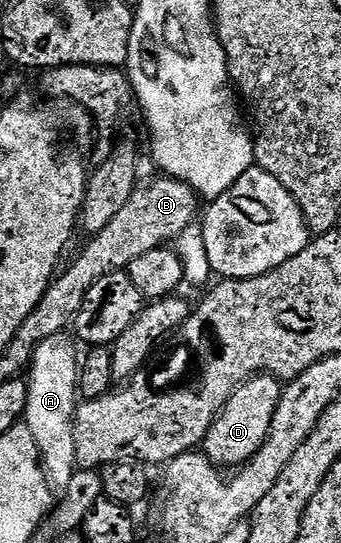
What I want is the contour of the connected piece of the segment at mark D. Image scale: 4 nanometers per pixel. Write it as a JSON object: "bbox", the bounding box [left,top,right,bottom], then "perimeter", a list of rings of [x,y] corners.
{"bbox":[203,374,282,470],"perimeter":[[[268,374],[255,375],[240,384],[231,394],[227,406],[223,406],[215,418],[211,430],[207,430],[203,445],[205,457],[222,470],[233,470],[249,463],[267,438],[282,391],[282,381]]]}

